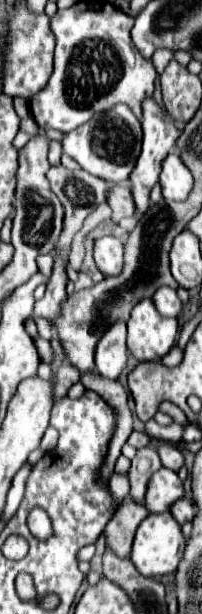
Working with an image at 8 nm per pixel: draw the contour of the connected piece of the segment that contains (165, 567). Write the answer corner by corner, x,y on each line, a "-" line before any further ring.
170,512
164,514
150,514
136,530
136,538
132,544
132,554
130,560
134,562
134,566
138,568
140,574
144,576
164,576
164,574
172,574
178,568
178,562
182,560
186,548
186,538
182,534
180,524
174,520
174,516

